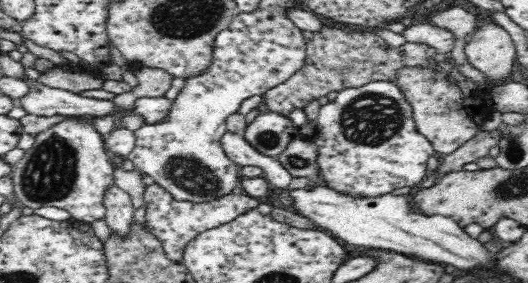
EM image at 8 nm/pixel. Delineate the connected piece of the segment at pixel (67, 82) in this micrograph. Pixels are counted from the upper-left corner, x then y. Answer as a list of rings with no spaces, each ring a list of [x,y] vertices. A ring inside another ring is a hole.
[[[55,66],[46,73],[41,74],[39,82],[50,88],[68,90],[72,93],[80,93],[83,90],[100,90],[104,80],[96,78],[92,74],[81,73],[72,69]]]

